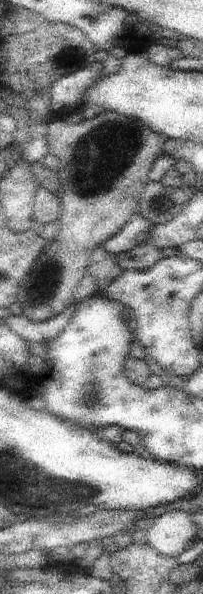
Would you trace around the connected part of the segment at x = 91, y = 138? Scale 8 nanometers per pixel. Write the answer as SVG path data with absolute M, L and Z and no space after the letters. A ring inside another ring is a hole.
M108 110L96 117L82 121L80 125L72 124L61 118L54 118L47 129L49 152L61 159L59 179L65 192L58 195L62 202L59 219L60 229L48 244L30 275L21 283L18 302L24 307L23 314L32 321L48 321L62 313L74 302L74 291L78 283L86 276L89 257L92 250L107 239L114 237L136 213L142 199L149 175L156 160L163 154L163 146L168 139L164 134L155 132L148 124L135 117L128 117Z

